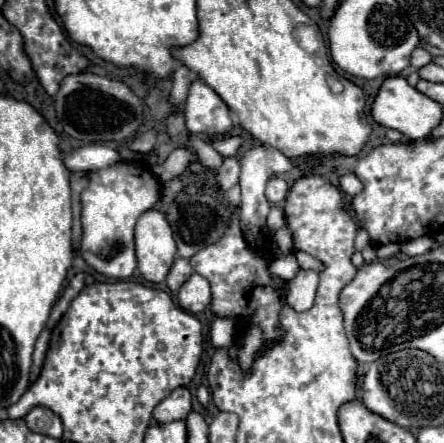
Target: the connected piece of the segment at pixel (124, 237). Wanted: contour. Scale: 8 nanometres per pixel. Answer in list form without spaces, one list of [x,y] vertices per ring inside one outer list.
[[[121,162],[117,166],[91,172],[89,186],[81,192],[81,222],[83,222],[83,240],[81,256],[97,272],[107,278],[125,280],[137,268],[135,248],[133,248],[133,226],[137,218],[155,206],[159,200],[159,182],[151,174],[149,166]]]

